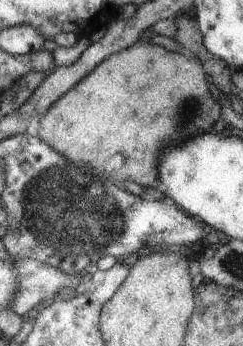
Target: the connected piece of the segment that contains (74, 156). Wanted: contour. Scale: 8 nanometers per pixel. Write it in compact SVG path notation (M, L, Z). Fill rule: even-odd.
M136 41L132 46L108 55L69 91L60 95L39 119L36 137L74 165L90 165L98 175L102 175L102 179L126 179L142 185L142 188L154 189L159 184L159 165L156 175L156 155L160 157L158 151L182 145L192 137L206 133L218 119L218 104L216 101L212 103L205 72L198 63L194 63L194 59L185 52L166 51L164 47L150 42ZM114 155L118 155L118 161L122 157L122 165L118 165L120 171L114 165L106 167Z

